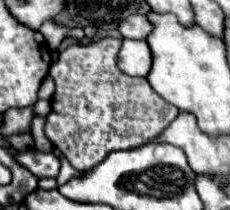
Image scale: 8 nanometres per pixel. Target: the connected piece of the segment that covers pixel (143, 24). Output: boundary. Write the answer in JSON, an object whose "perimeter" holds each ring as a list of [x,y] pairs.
{"perimeter":[[[127,16],[125,20],[121,20],[121,24],[117,26],[117,30],[121,32],[123,38],[135,38],[135,40],[143,40],[151,30],[153,26],[149,24],[147,16]]]}

